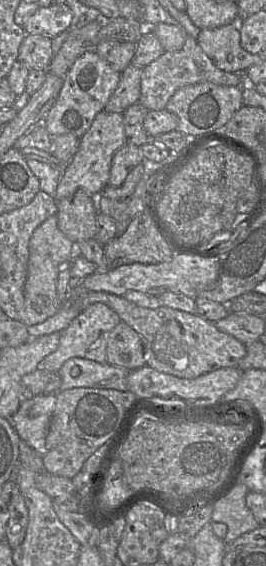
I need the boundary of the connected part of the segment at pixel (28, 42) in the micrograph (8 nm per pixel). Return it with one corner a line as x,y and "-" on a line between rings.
26,34
20,47
17,60
28,69
48,70
53,59
52,38
44,35

